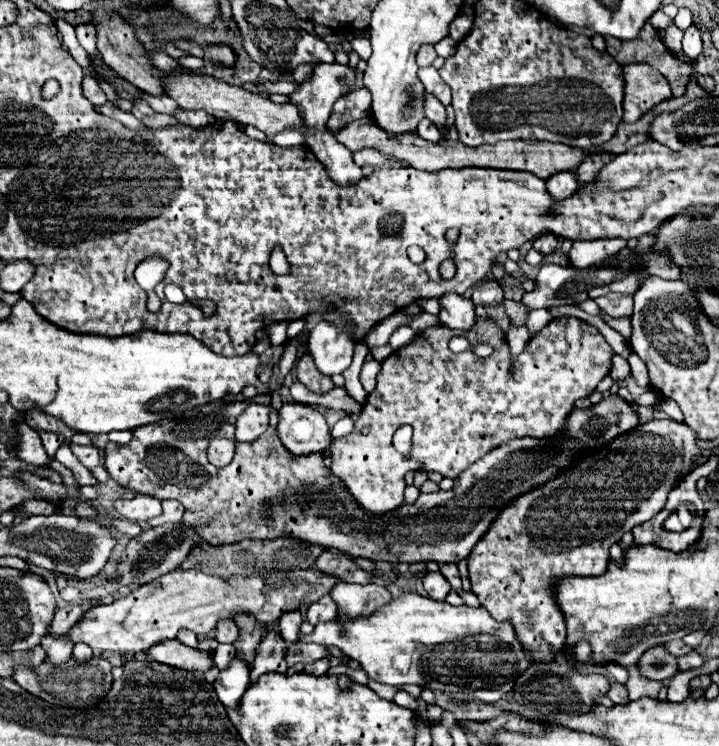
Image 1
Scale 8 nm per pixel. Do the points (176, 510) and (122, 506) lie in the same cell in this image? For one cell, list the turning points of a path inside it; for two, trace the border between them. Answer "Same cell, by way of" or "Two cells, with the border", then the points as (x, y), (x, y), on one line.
Two cells, with the border (145, 524), (150, 519), (156, 518), (158, 517), (158, 515), (162, 514), (161, 500)

